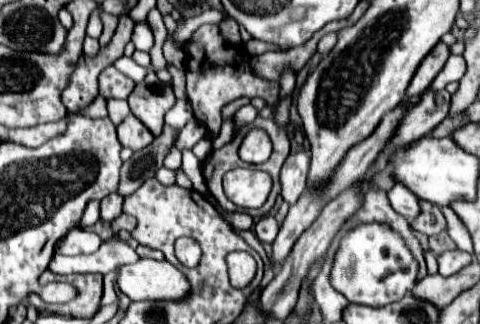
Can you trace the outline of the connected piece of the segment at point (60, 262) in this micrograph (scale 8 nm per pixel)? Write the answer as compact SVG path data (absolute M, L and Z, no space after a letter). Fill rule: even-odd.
M123 241L102 242L98 252L92 256L54 256L50 262L50 270L56 274L72 274L72 272L100 272L108 274L116 266L124 266L136 262L138 254Z

